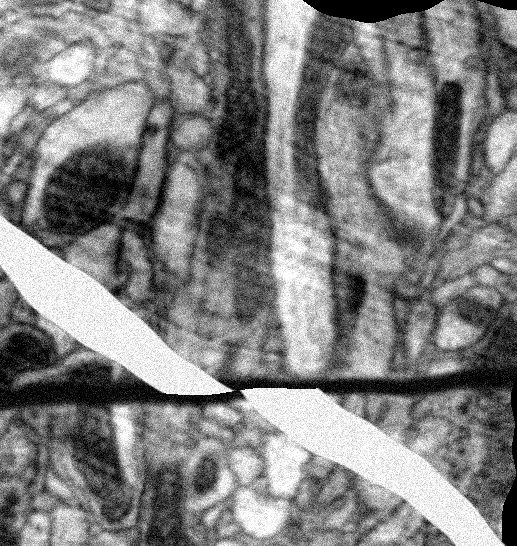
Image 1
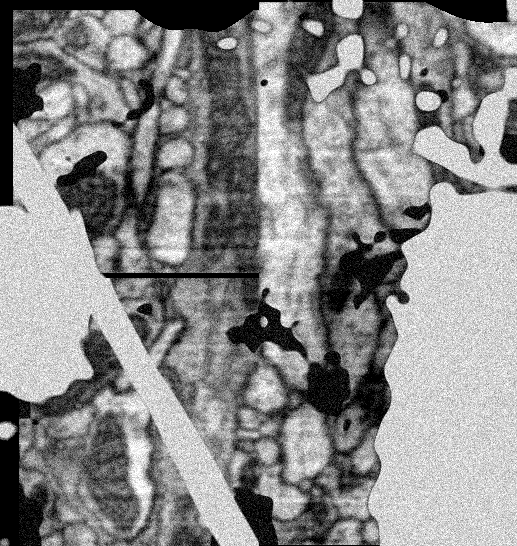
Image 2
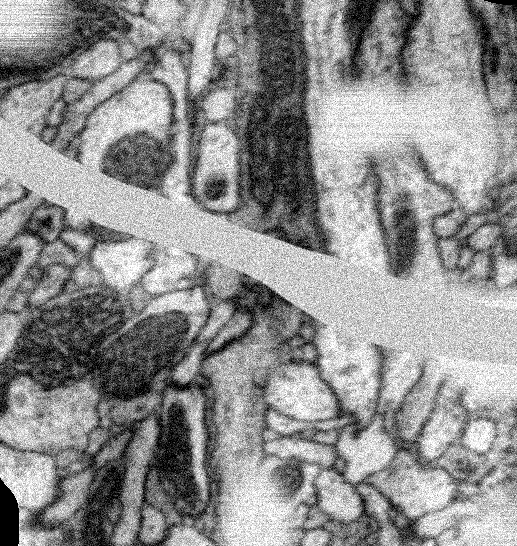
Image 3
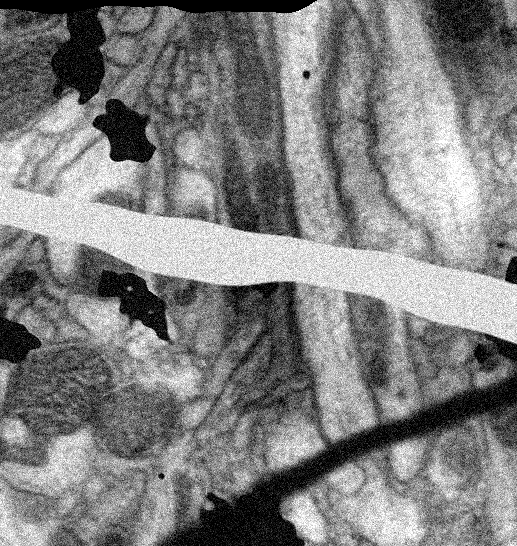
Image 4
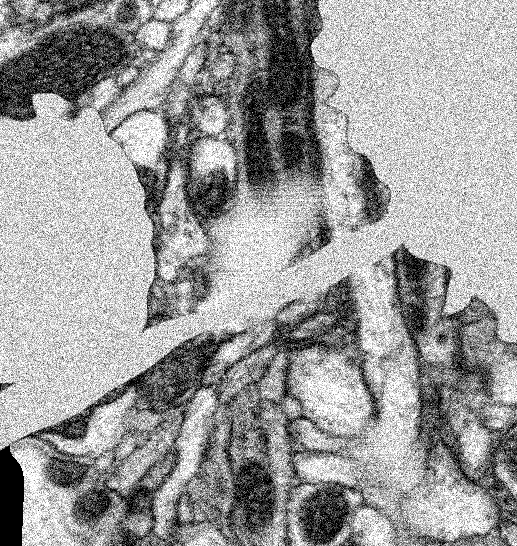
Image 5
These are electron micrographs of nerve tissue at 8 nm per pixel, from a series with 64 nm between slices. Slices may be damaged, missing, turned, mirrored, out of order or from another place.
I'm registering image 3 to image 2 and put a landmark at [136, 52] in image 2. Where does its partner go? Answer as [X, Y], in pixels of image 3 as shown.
[186, 5]

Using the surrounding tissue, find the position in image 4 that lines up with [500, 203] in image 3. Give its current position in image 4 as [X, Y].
[484, 251]

